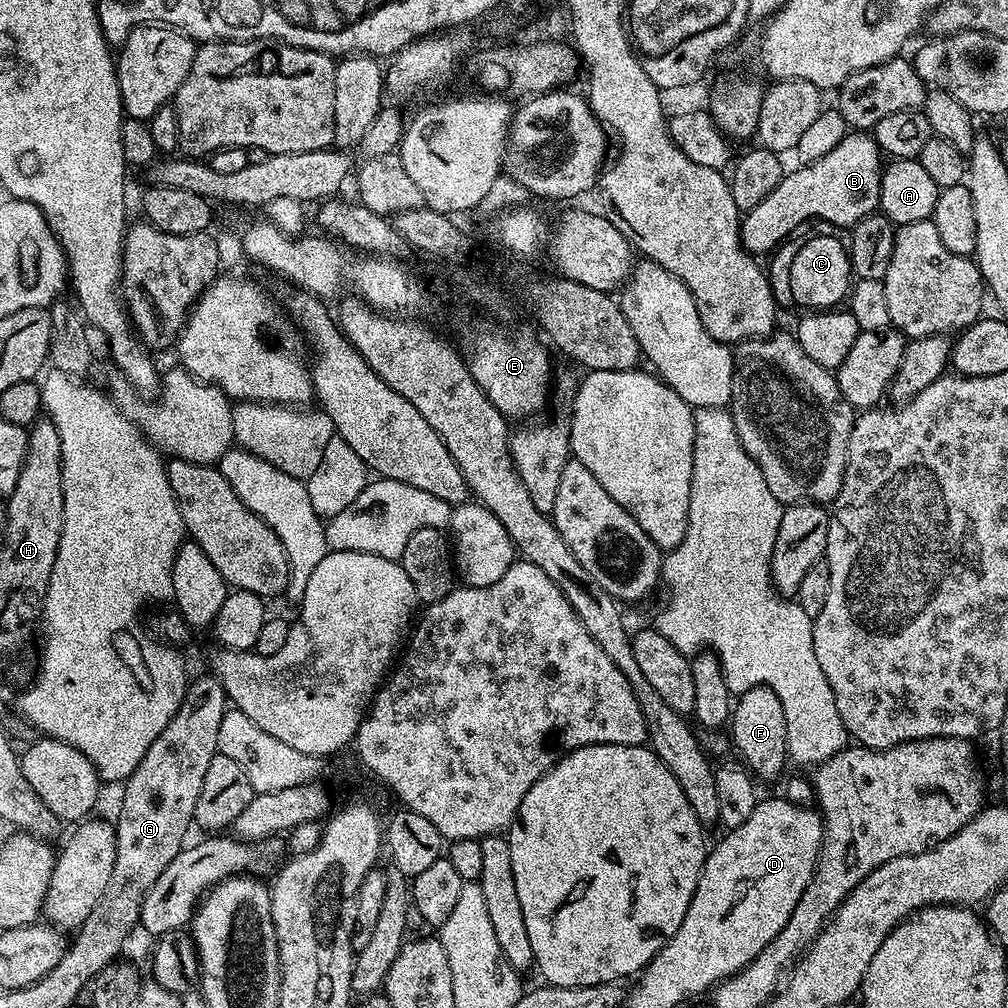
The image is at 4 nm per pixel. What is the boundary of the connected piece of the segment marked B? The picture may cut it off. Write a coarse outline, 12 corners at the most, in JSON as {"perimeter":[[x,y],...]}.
{"perimeter":[[863,131],[796,166],[743,213],[768,254],[810,219],[857,224],[879,209],[882,153]]}

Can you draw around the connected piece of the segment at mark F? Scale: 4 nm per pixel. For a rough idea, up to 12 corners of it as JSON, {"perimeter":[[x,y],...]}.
{"perimeter":[[769,688],[739,693],[732,744],[753,777],[789,759],[786,714]]}

